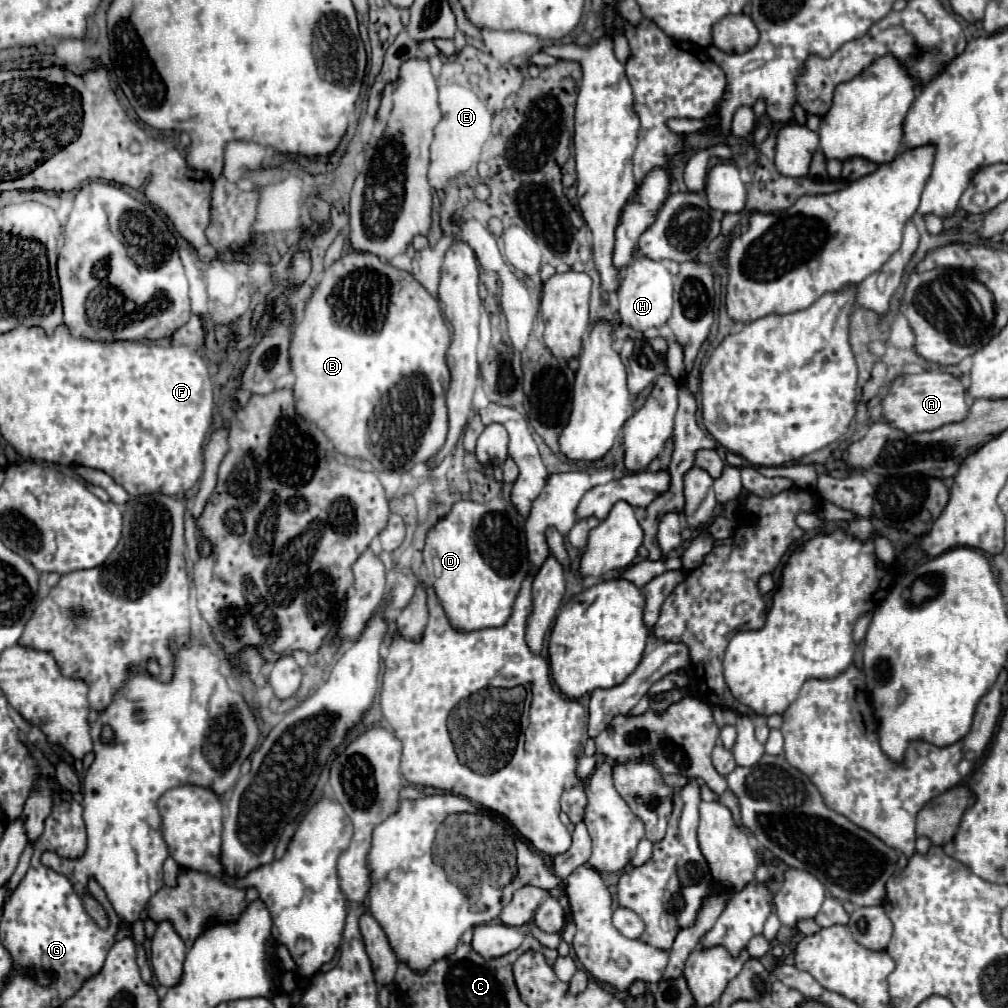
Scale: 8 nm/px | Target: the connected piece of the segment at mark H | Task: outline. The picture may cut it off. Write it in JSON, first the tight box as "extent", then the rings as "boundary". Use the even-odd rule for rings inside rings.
{"extent":[617,256,673,332],"boundary":[[[639,256],[623,270],[623,278],[617,288],[617,298],[619,298],[619,316],[623,324],[639,332],[645,332],[649,328],[661,328],[671,318],[673,310],[673,278],[661,262]]]}

